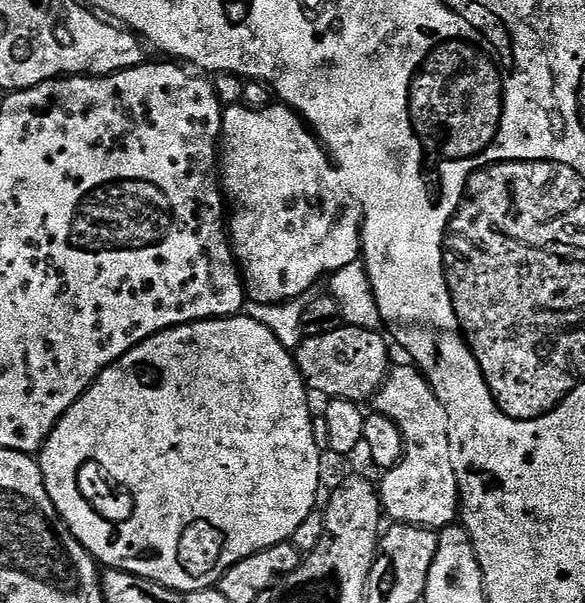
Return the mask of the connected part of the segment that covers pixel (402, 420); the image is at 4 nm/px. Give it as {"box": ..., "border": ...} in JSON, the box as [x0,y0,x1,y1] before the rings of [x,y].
{"box":[374,363,462,530],"border":[[[397,363],[376,393],[374,408],[393,420],[404,438],[403,458],[383,473],[384,481],[378,484],[387,519],[433,530],[457,523],[462,505],[454,458],[450,458],[450,418],[427,376],[411,363]]]}

